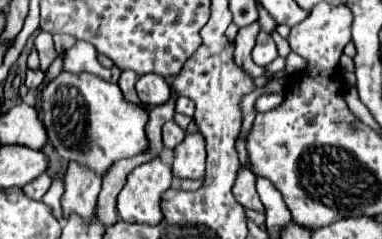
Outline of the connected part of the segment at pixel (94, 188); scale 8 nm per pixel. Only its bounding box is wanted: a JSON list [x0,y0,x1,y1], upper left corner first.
[61,162,101,222]

